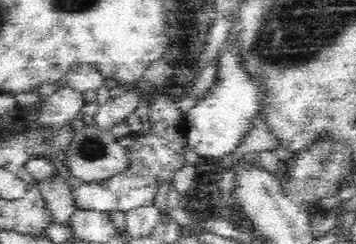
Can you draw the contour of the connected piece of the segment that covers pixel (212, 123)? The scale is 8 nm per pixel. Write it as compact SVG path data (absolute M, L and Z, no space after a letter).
M235 38L231 42L233 44L230 49L220 49L218 54L216 86L206 91L201 101L184 114L182 130L187 145L205 159L218 161L230 155L251 129L253 120L261 118L258 85L243 73L242 67L238 65L238 46Z

